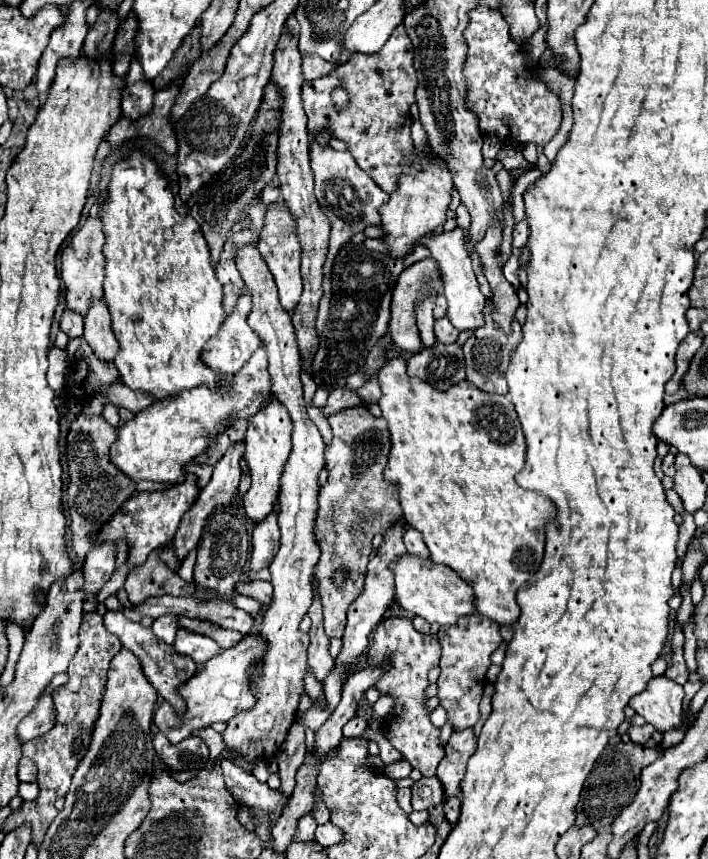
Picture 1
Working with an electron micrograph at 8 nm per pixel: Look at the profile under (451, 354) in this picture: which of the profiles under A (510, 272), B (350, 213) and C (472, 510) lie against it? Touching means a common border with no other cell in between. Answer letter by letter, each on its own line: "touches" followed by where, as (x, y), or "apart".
A: apart
B: apart
C: touches (426, 381)

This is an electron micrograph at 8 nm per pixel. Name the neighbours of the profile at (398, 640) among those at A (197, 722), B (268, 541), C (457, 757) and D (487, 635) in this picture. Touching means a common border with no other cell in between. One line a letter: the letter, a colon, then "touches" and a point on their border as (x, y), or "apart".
A: apart
B: apart
C: touches (440, 761)
D: touches (440, 648)

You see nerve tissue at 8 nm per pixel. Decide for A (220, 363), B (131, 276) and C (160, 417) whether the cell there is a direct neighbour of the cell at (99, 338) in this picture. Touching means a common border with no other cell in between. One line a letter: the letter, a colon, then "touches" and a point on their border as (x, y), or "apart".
A: apart
B: touches (111, 327)
C: apart

